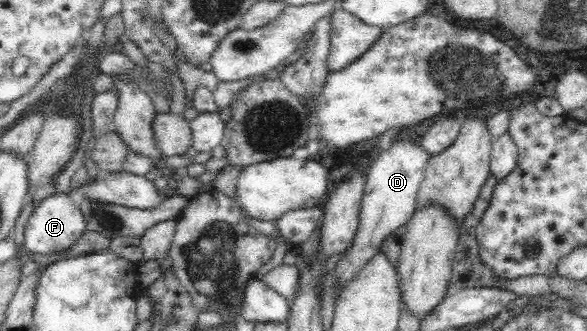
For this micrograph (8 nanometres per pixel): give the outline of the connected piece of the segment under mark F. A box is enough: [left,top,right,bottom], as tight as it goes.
[22,193,86,256]

